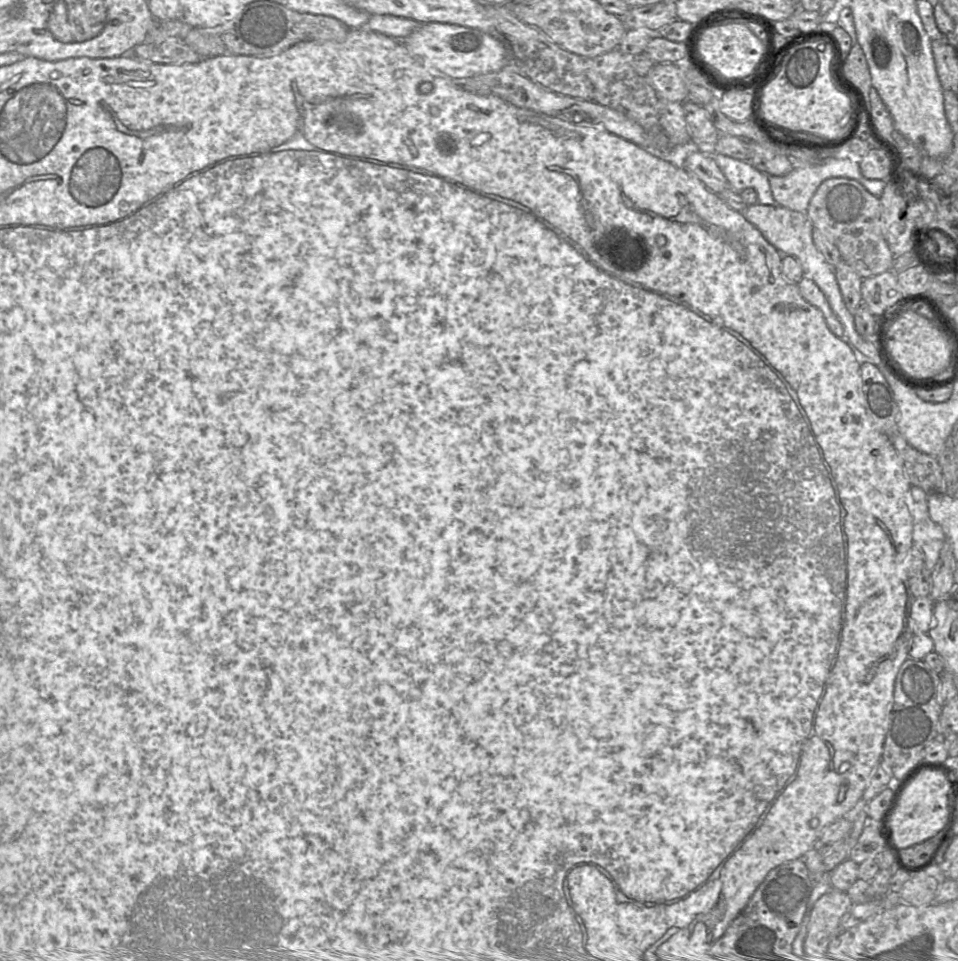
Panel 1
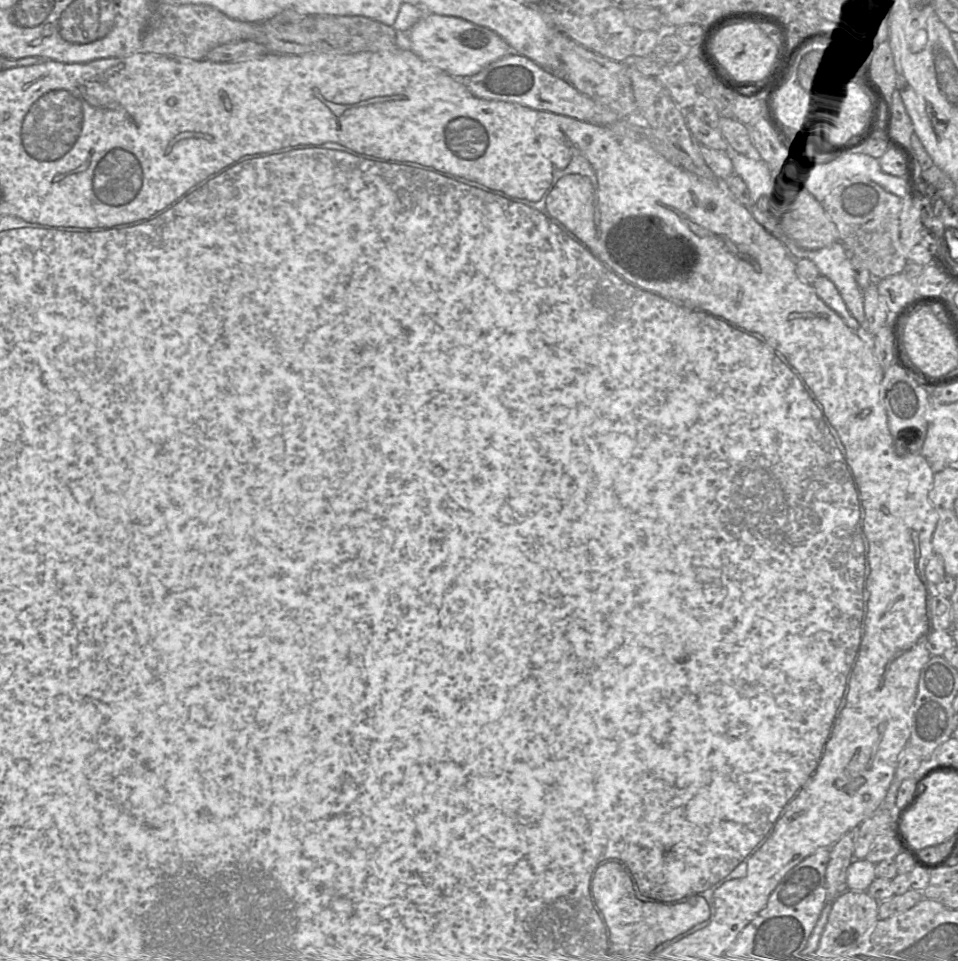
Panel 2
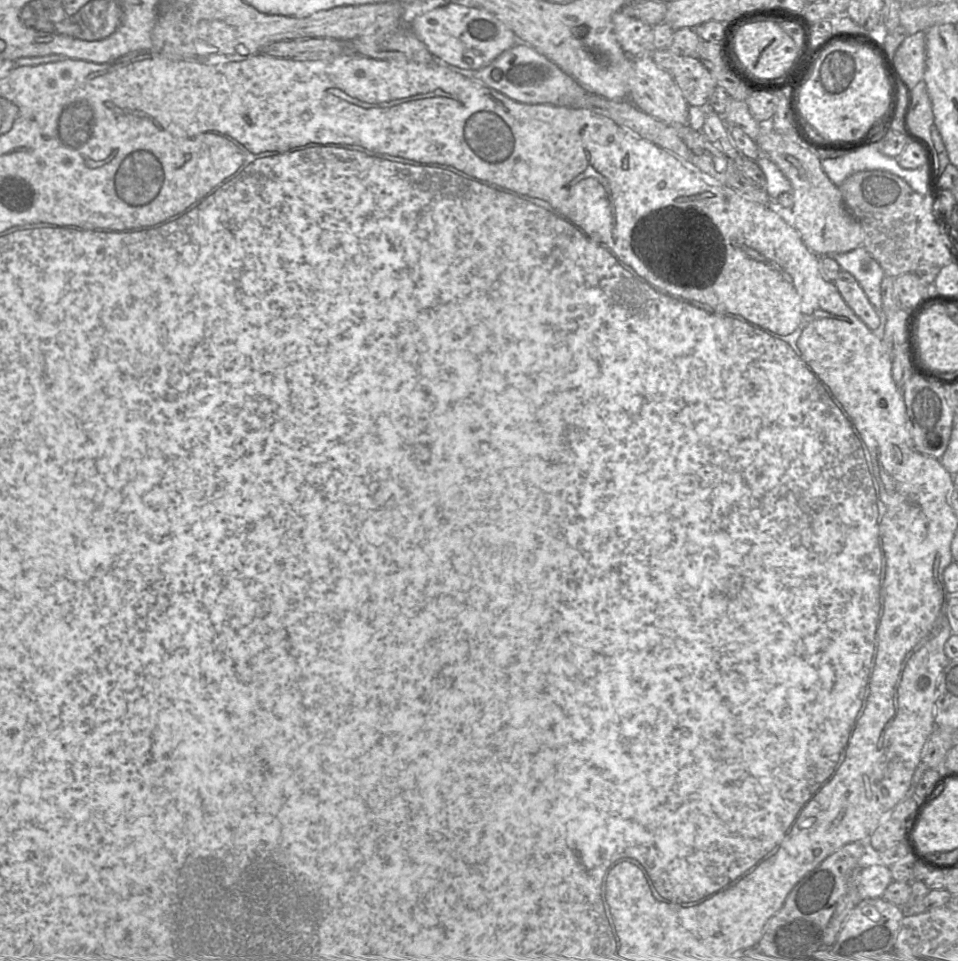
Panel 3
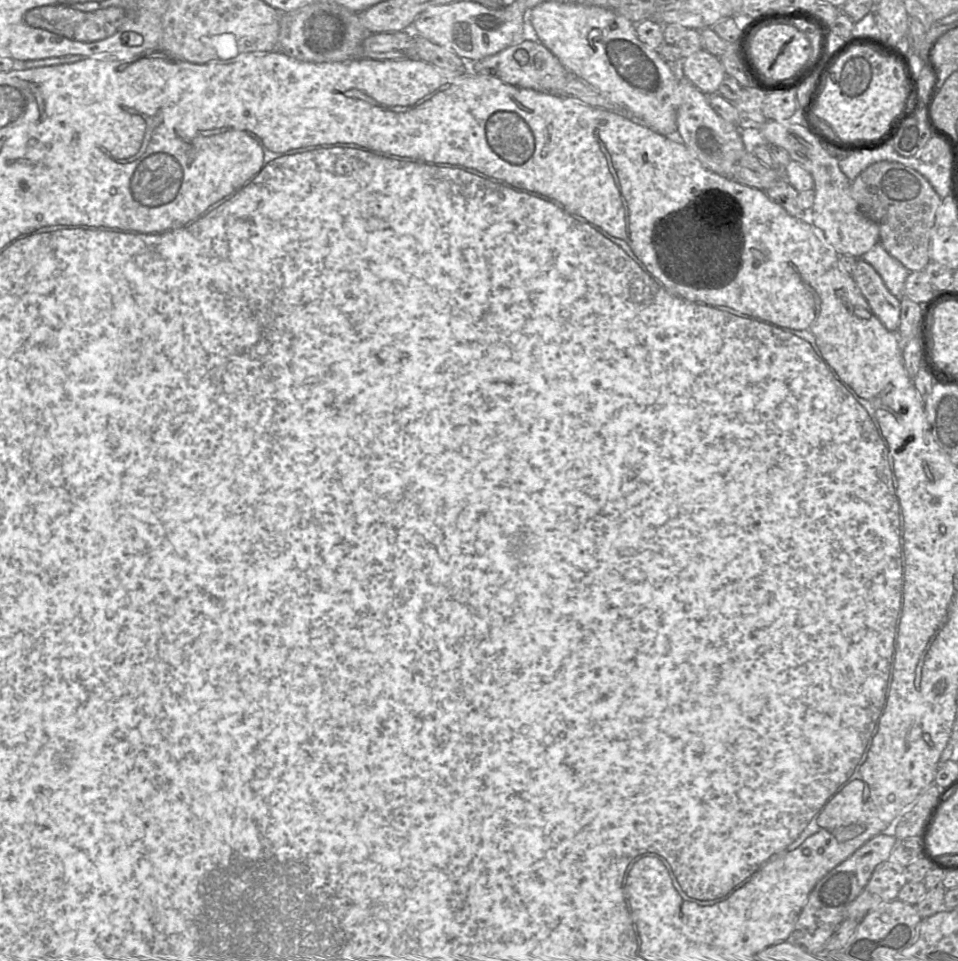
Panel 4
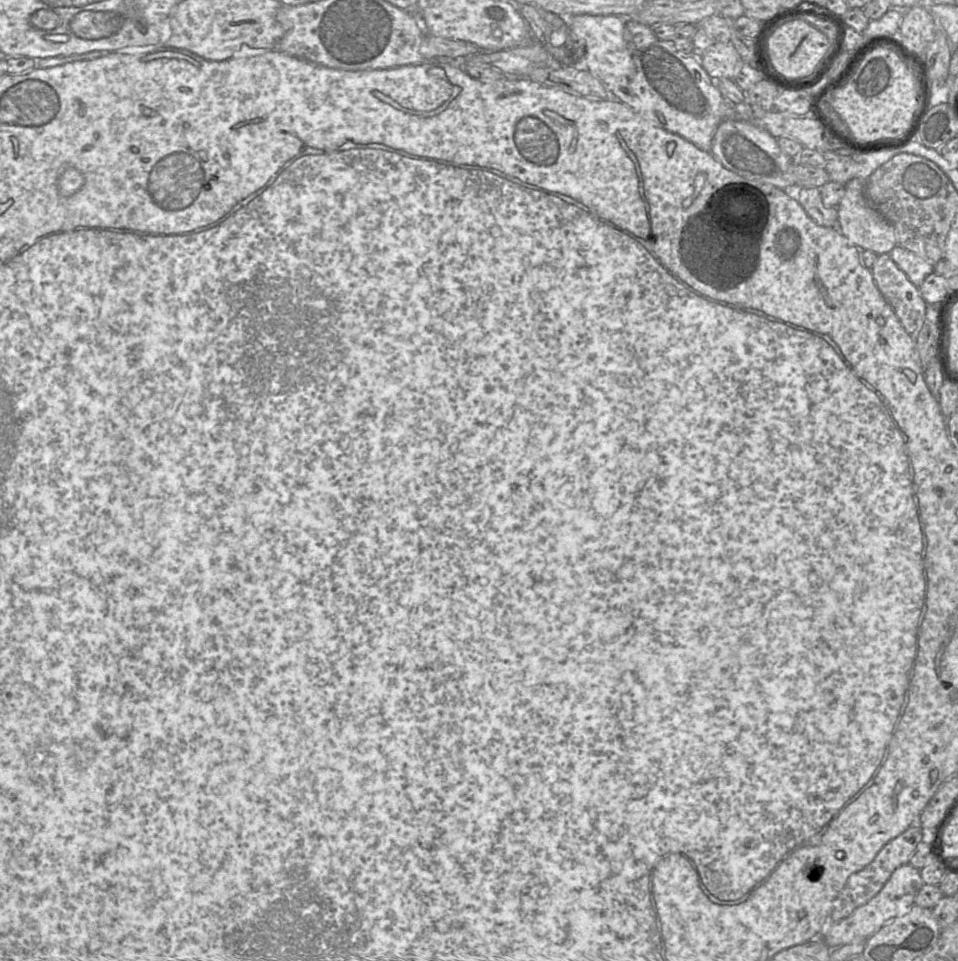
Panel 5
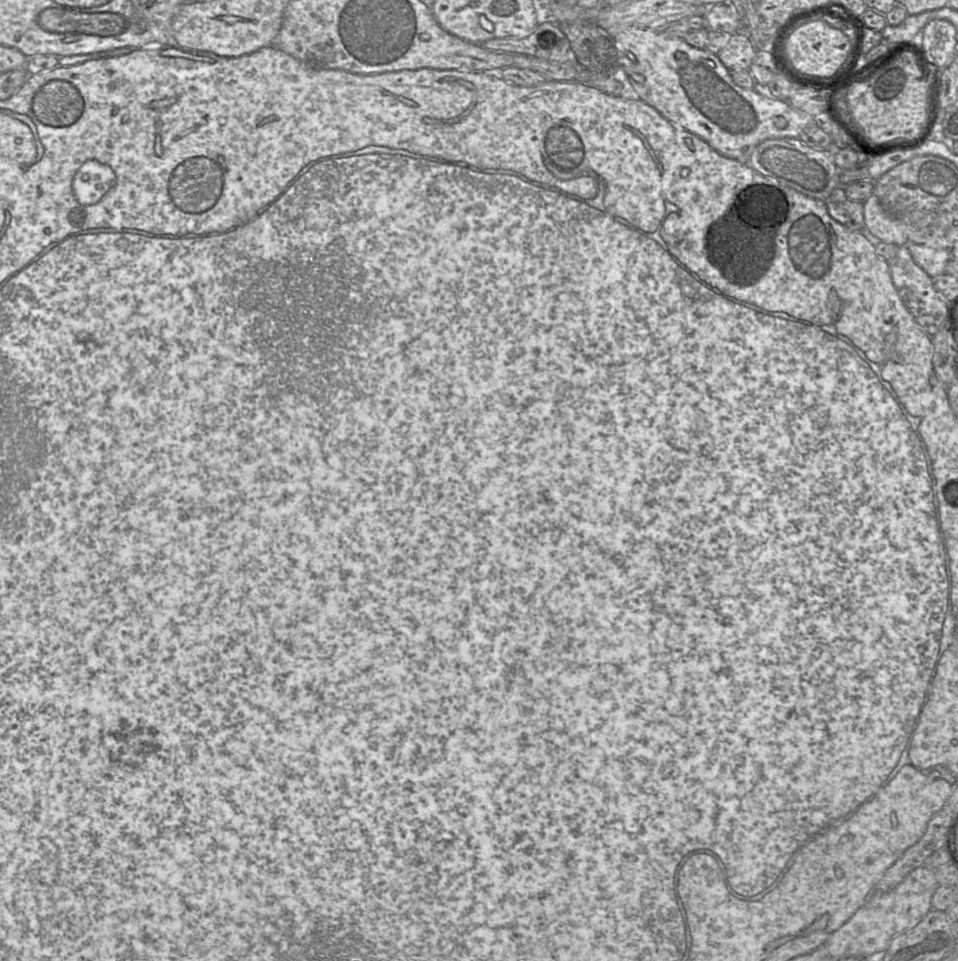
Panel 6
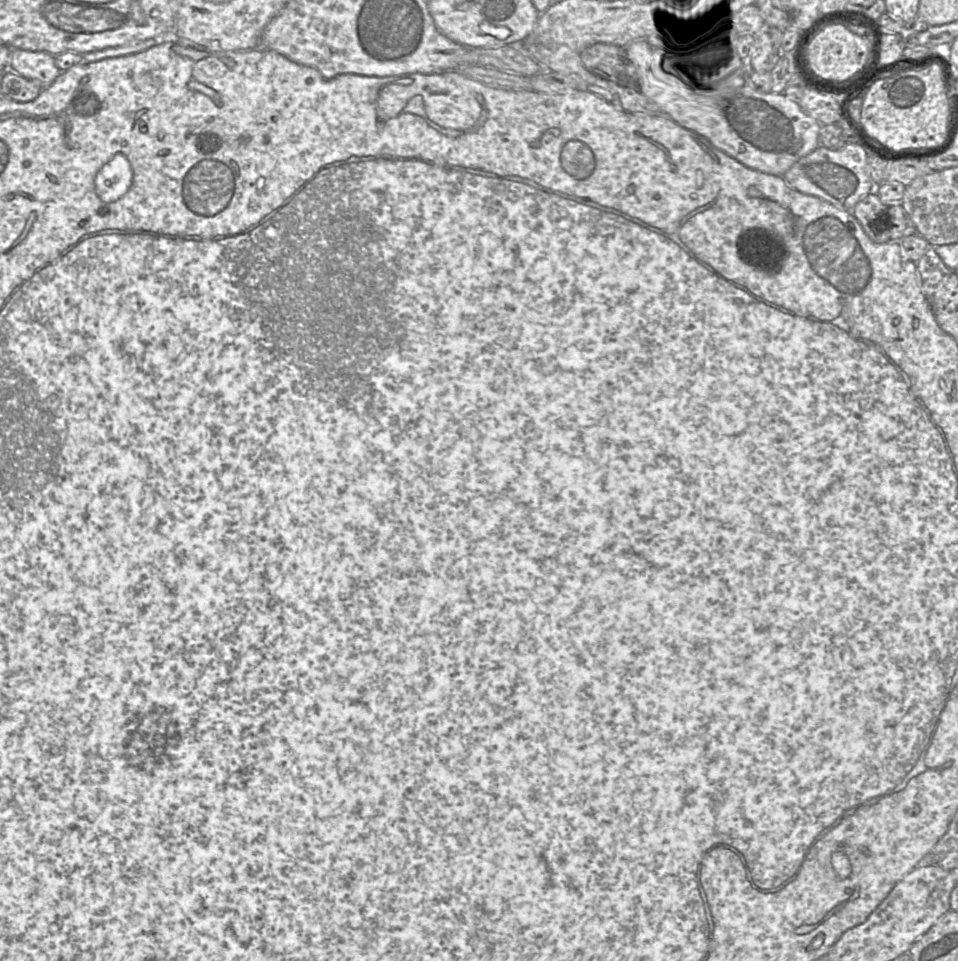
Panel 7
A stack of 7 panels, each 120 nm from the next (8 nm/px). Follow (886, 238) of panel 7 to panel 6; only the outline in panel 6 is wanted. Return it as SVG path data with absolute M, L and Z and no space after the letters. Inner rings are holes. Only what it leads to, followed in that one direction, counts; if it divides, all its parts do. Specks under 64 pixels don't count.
M837 188L824 201L829 215L851 231L865 231L863 203L848 200Z

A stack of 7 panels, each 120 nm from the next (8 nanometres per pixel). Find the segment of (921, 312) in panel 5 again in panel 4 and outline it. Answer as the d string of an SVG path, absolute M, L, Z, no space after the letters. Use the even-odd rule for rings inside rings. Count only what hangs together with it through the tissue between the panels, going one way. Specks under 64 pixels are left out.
M861 259L853 269L851 276L867 300L873 314L886 329L896 332L900 320L900 298L893 295L876 270Z

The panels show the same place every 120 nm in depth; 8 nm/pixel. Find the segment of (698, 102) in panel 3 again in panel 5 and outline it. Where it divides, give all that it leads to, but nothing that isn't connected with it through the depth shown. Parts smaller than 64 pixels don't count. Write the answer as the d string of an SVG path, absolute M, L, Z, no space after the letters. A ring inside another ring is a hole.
M715 42L703 55L702 65L715 79L733 79L738 76L743 60L731 42Z

